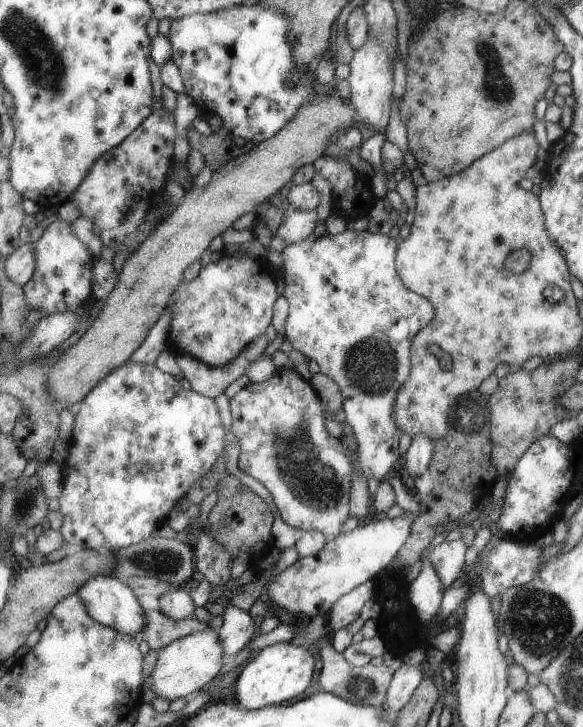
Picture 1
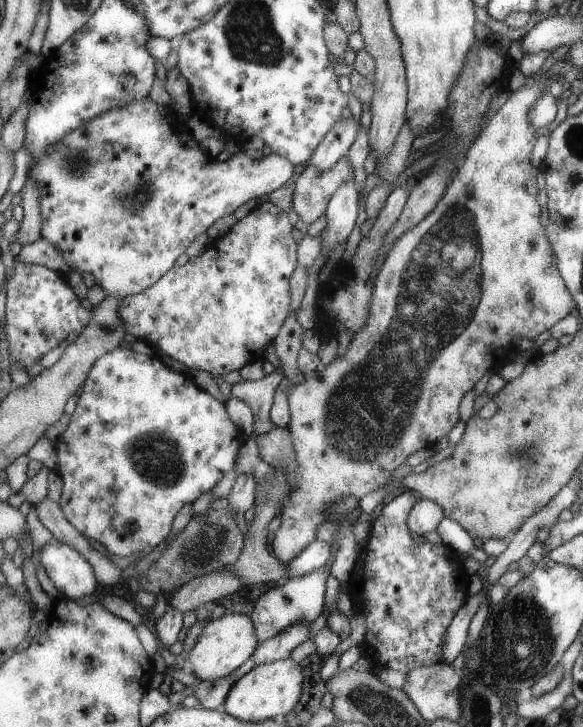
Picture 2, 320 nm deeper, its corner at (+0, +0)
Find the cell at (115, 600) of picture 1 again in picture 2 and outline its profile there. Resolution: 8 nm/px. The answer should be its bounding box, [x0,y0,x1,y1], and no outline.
[39,539,97,599]

